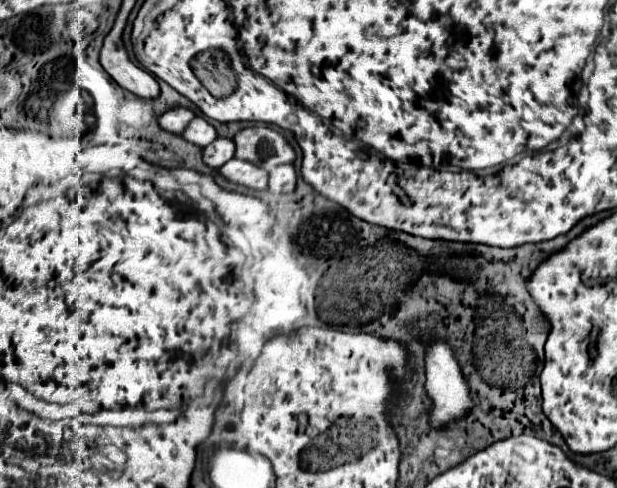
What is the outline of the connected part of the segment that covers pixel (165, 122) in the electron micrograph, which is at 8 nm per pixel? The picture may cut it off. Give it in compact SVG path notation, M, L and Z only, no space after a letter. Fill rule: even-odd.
M171 108L159 116L159 126L165 132L181 134L191 120L193 120L193 112L189 108Z

